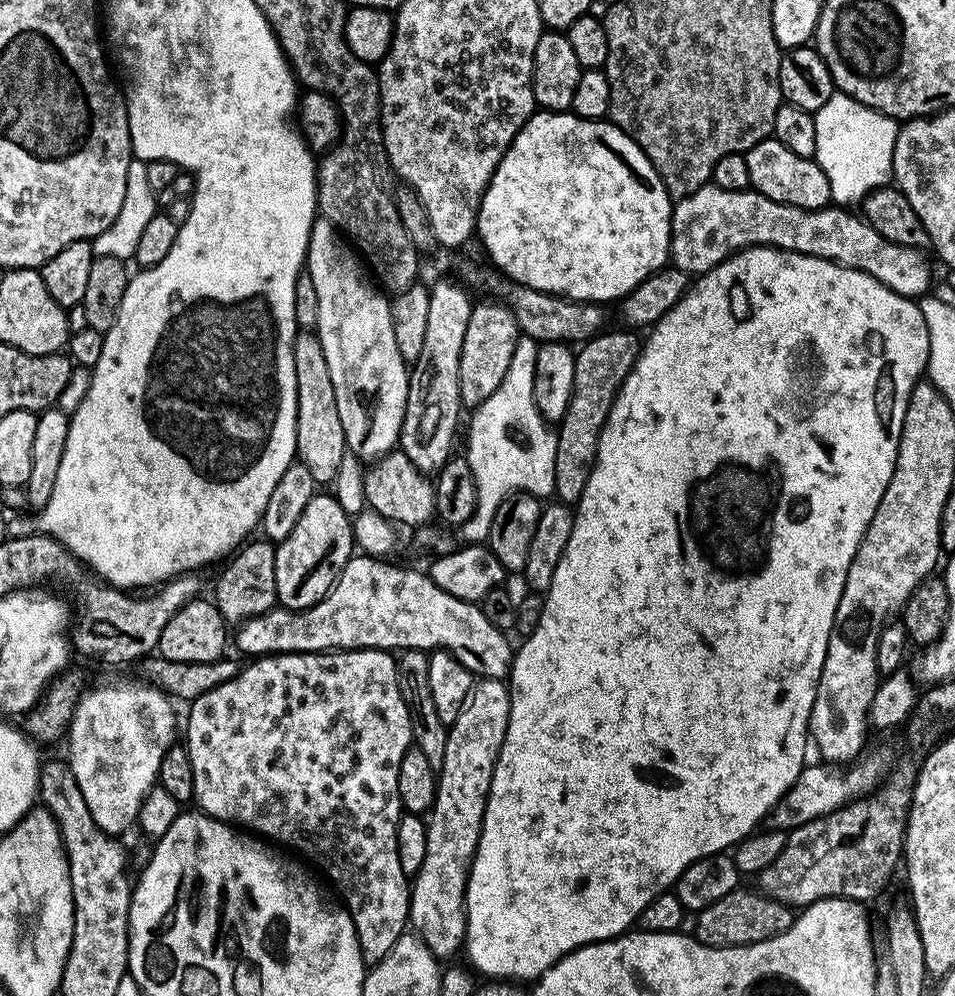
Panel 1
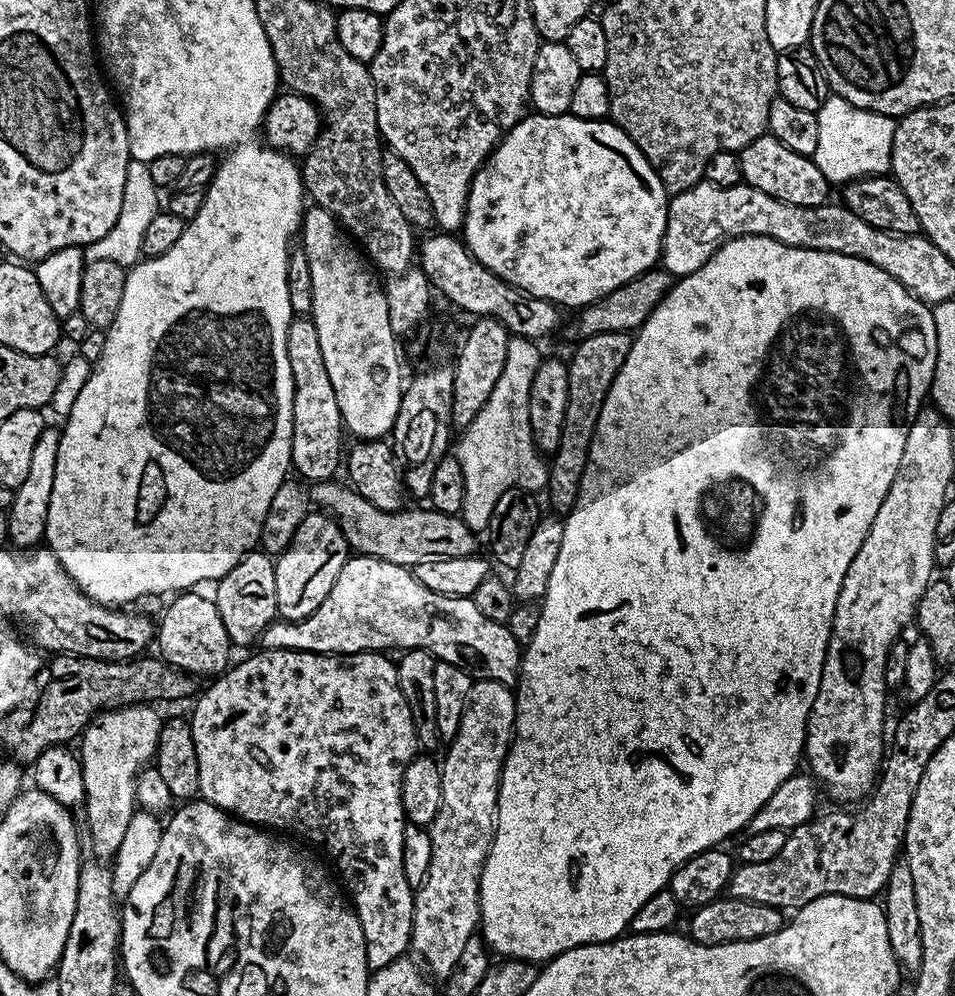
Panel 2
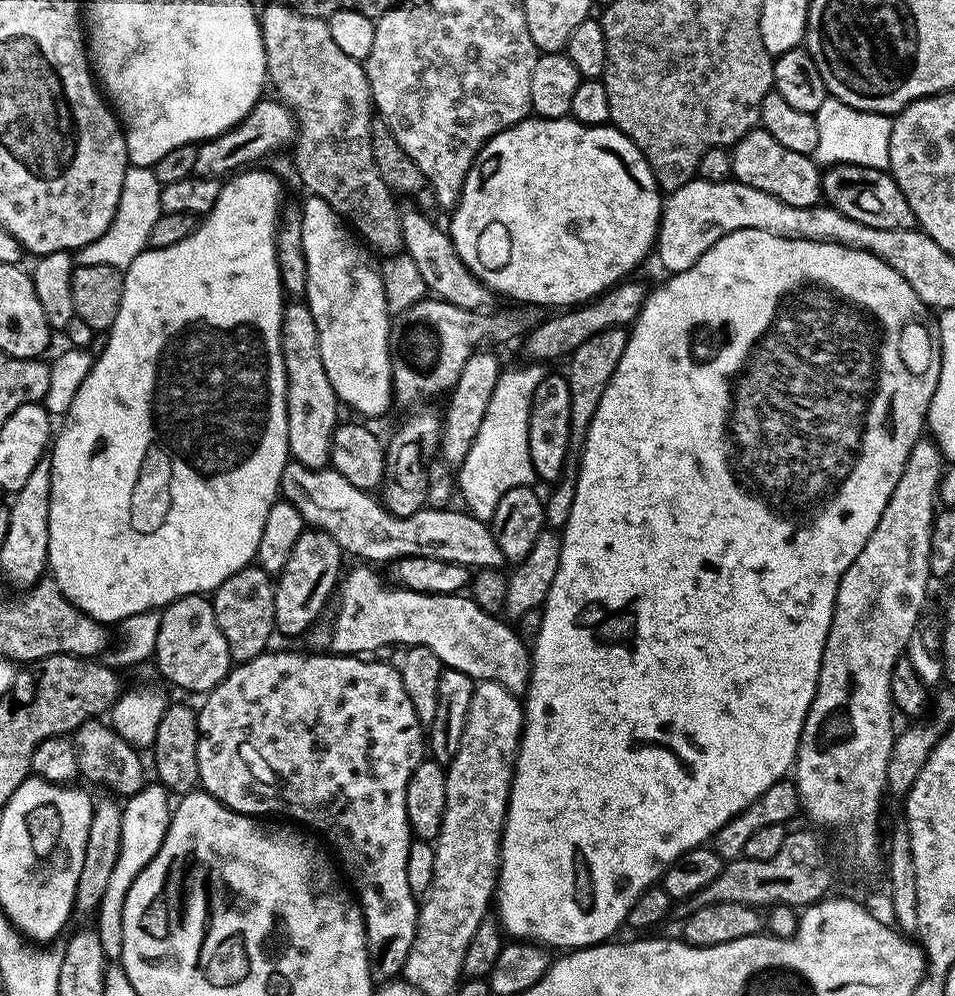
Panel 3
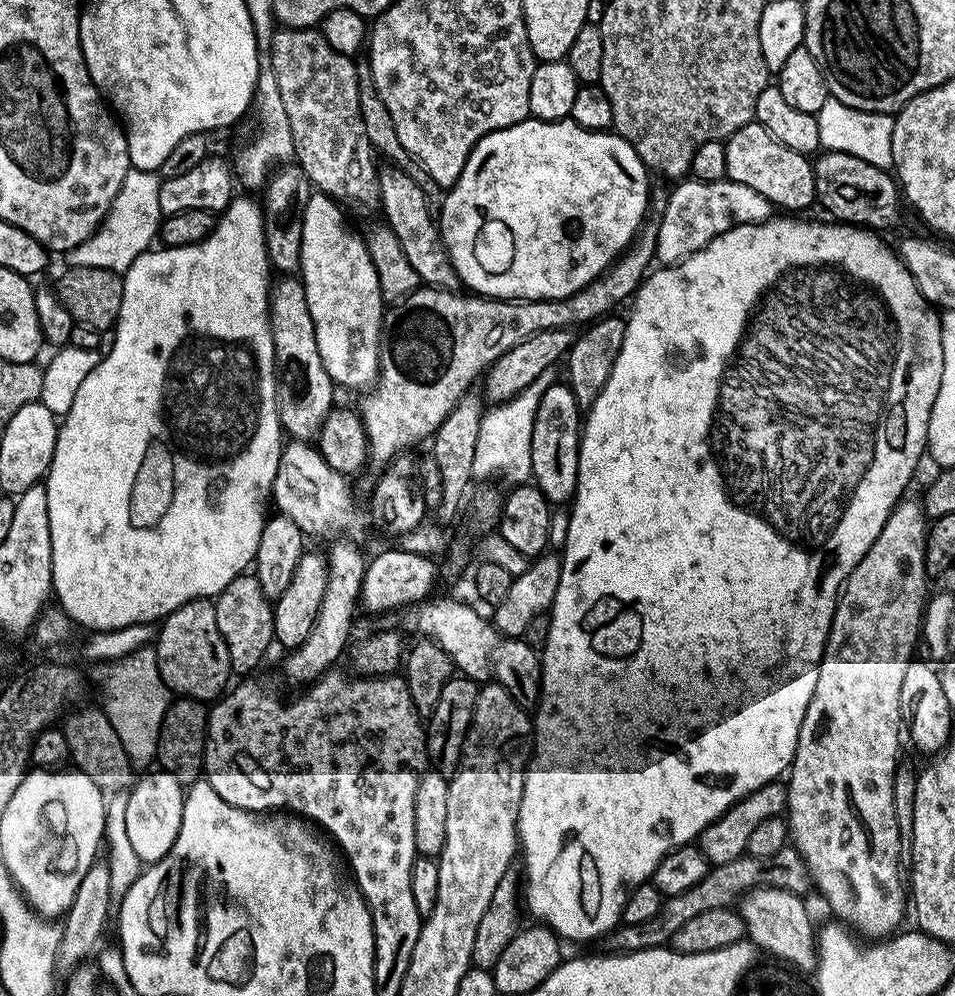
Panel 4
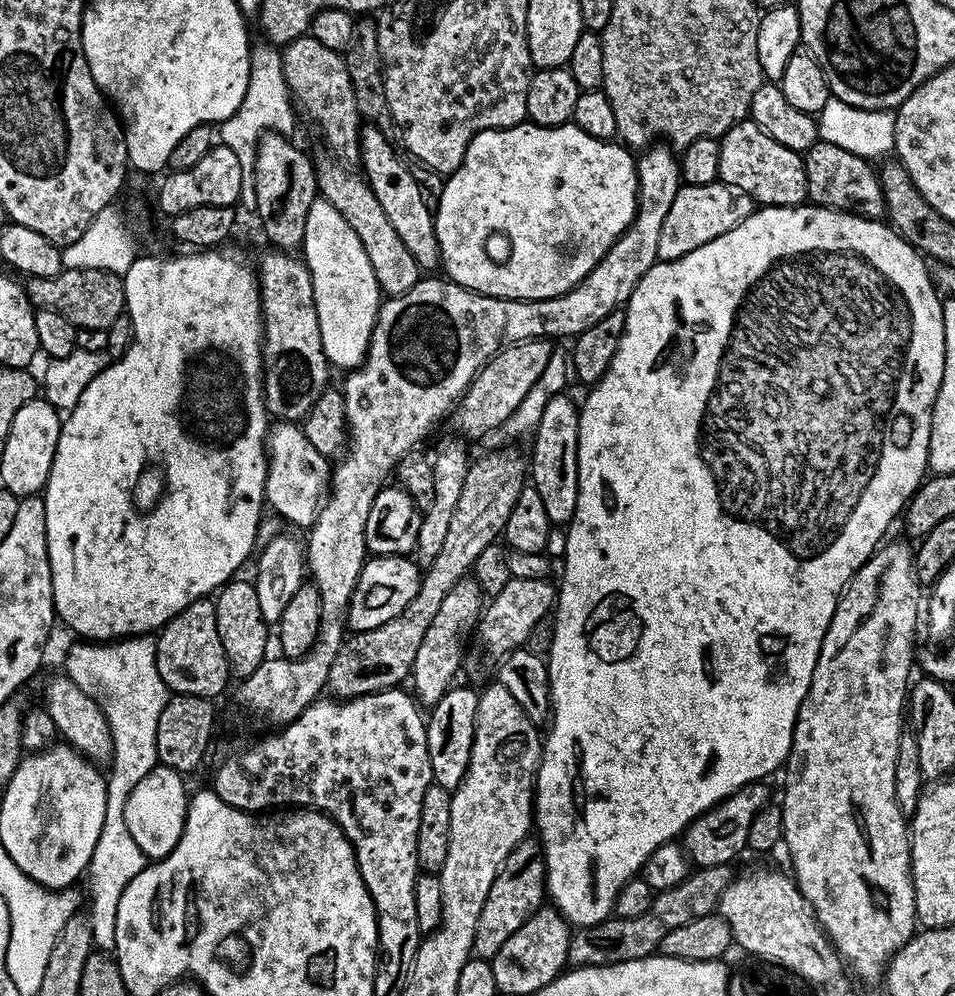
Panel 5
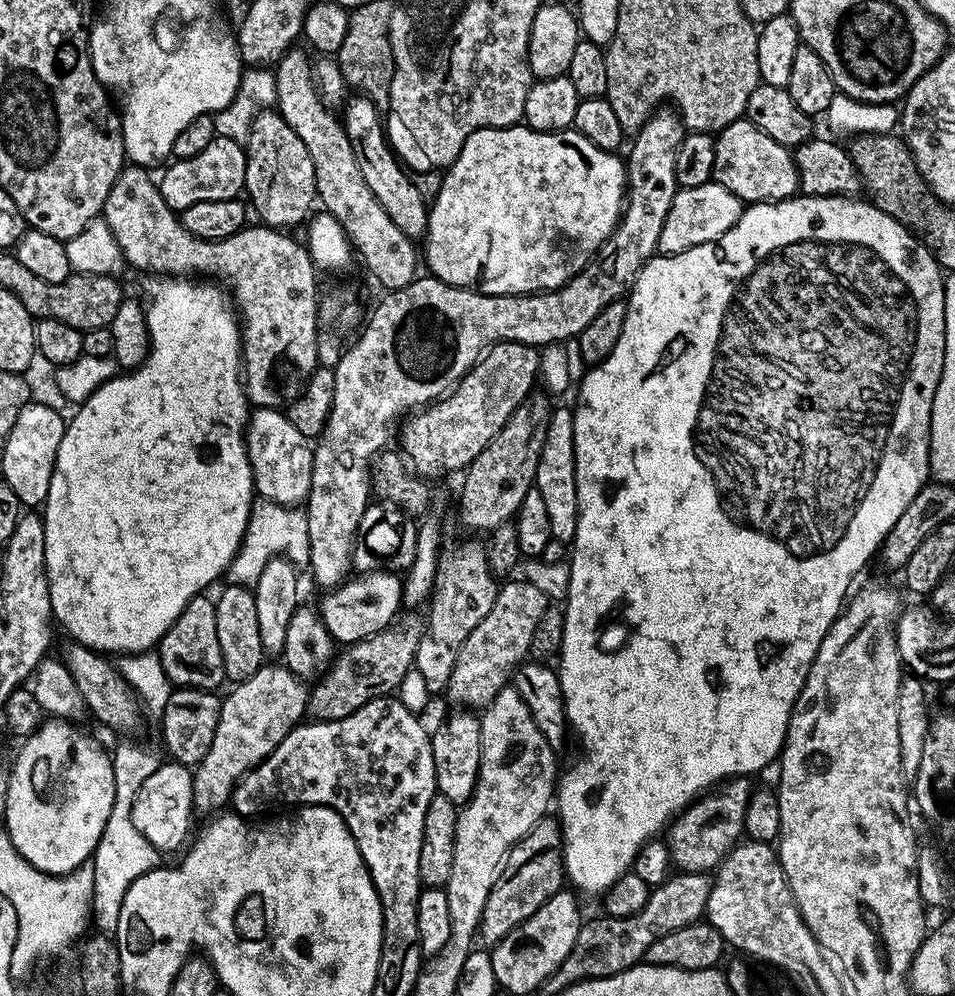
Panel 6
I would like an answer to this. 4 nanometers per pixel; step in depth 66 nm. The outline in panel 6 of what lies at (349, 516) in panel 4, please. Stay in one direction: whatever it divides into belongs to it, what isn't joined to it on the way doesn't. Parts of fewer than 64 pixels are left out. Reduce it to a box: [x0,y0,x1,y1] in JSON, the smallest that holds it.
[244,408,312,506]

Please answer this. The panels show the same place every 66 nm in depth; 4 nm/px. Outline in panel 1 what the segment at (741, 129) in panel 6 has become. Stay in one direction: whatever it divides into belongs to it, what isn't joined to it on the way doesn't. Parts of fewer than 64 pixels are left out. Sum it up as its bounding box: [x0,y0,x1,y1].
[744,138,832,208]

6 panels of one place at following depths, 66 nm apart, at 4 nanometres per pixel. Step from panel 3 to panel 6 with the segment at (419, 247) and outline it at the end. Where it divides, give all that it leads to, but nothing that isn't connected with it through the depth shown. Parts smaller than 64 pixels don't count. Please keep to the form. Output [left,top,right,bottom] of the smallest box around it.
[342,94,428,238]

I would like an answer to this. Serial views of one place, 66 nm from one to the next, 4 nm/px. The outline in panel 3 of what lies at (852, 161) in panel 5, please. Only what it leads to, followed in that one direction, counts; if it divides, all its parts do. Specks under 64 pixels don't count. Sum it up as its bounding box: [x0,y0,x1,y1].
[820,164,916,230]

